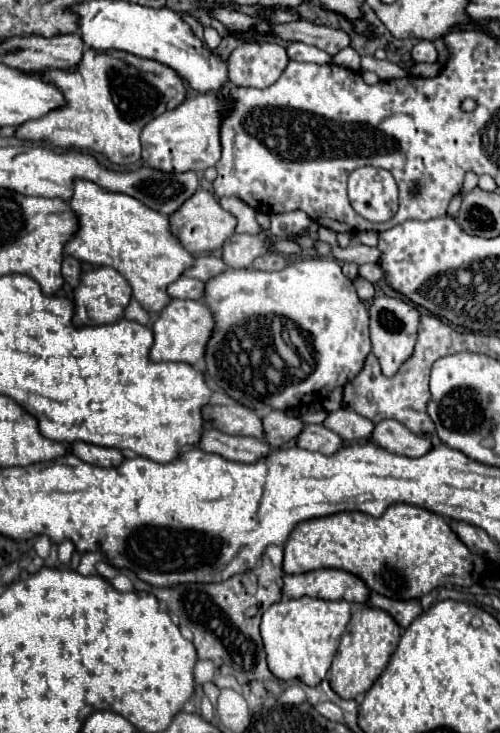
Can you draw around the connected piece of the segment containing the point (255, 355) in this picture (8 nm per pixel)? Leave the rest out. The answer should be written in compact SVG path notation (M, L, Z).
M334 258L300 260L278 272L228 268L204 284L204 304L214 316L214 330L204 352L206 378L250 410L260 406L286 410L318 402L334 388L348 384L370 352L368 310Z

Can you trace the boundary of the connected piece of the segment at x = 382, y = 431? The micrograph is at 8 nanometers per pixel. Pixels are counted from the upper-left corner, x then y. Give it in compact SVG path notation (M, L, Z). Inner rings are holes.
M382 420L374 426L370 438L370 444L376 444L388 452L394 454L404 454L404 456L422 456L426 454L432 444L428 438L420 438L412 434L406 426L402 426L398 420Z

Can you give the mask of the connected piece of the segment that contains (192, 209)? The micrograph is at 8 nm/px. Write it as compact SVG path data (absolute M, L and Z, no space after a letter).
M198 190L194 196L190 196L176 212L168 216L168 220L172 236L176 236L190 254L206 254L222 248L222 244L234 234L236 226L236 218L230 212L222 210L216 196L206 190Z

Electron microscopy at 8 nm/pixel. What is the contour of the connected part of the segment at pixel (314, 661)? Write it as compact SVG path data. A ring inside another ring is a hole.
M298 598L298 600L286 600L286 602L276 602L272 604L264 616L262 616L262 624L260 624L260 632L262 632L262 640L264 640L264 650L268 656L268 668L270 672L280 678L280 680L294 680L298 678L300 682L308 684L308 686L316 686L324 680L326 672L330 670L330 662L338 650L340 644L340 636L350 620L352 614L352 606L346 600L320 600L320 598Z

